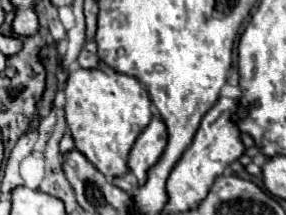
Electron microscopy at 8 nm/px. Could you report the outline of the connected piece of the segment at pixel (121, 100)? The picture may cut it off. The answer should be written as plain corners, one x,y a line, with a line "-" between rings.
75,69
65,85
65,117
73,133
75,147
107,177
129,173
127,157
139,133
151,121
151,99
147,89
129,75
105,73
101,69

